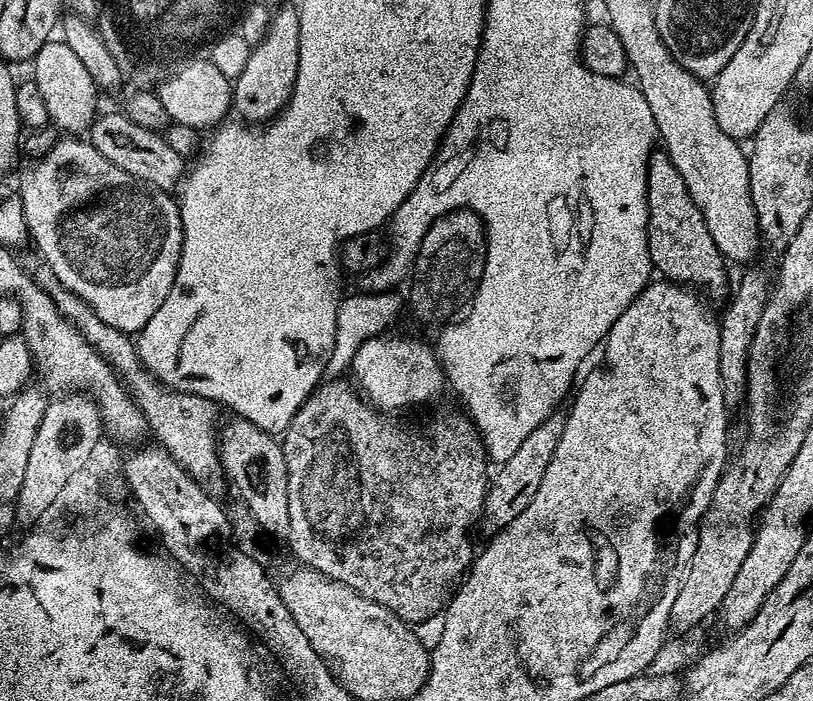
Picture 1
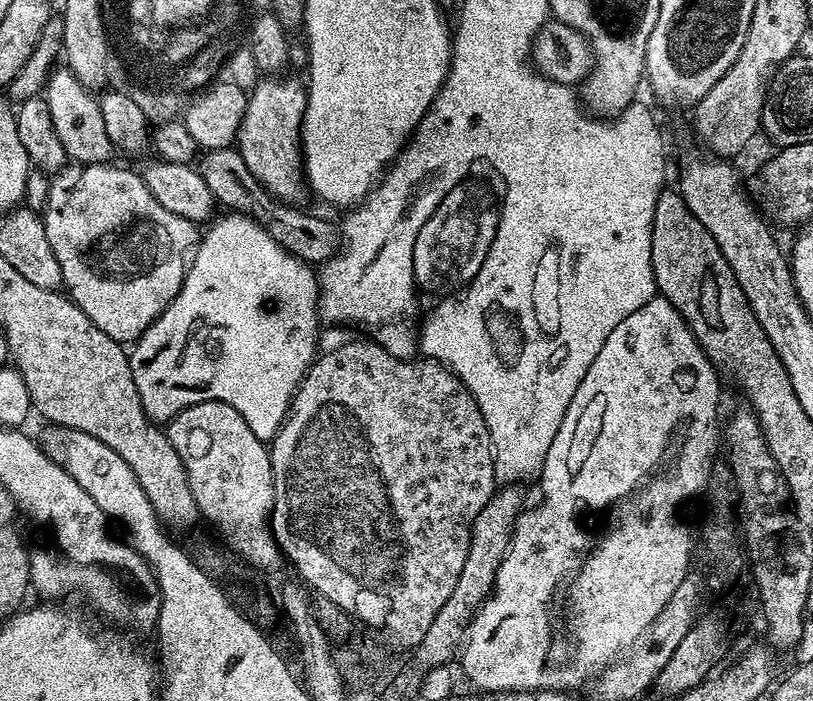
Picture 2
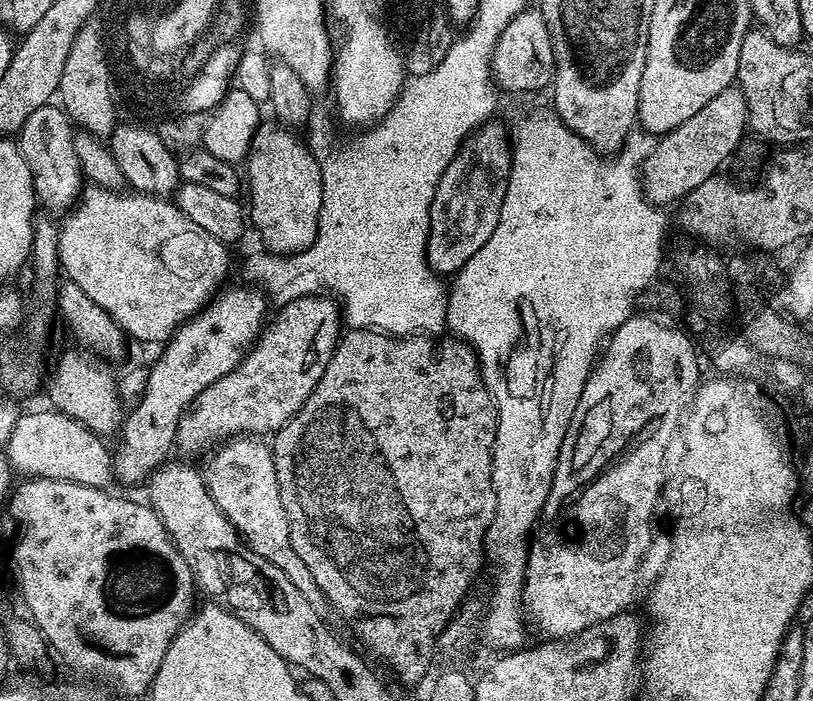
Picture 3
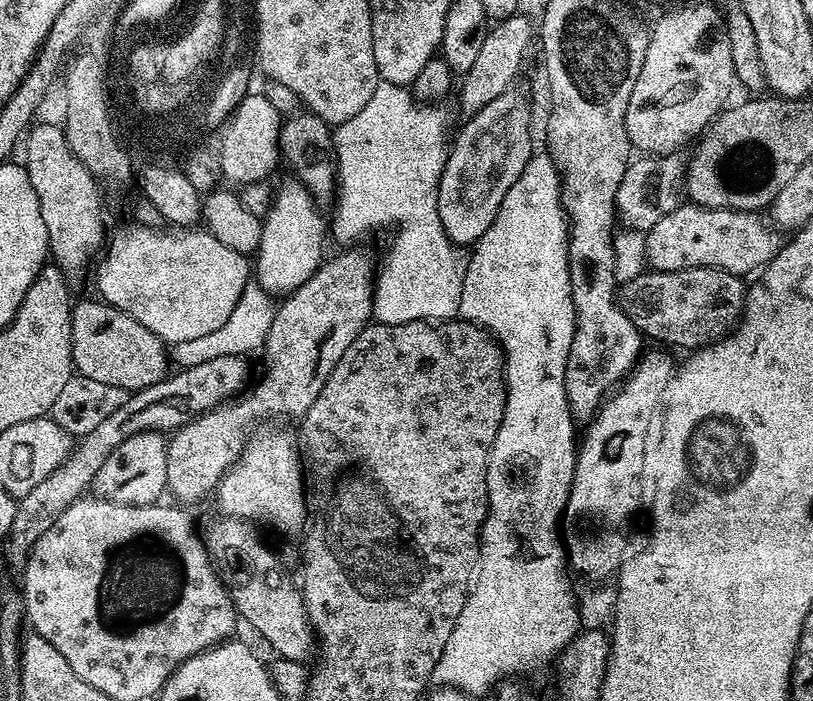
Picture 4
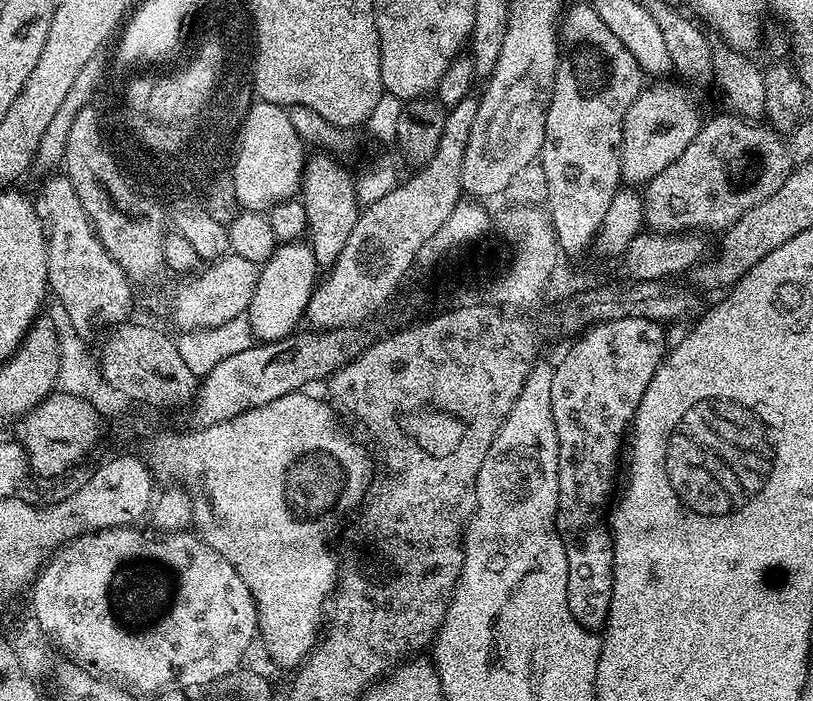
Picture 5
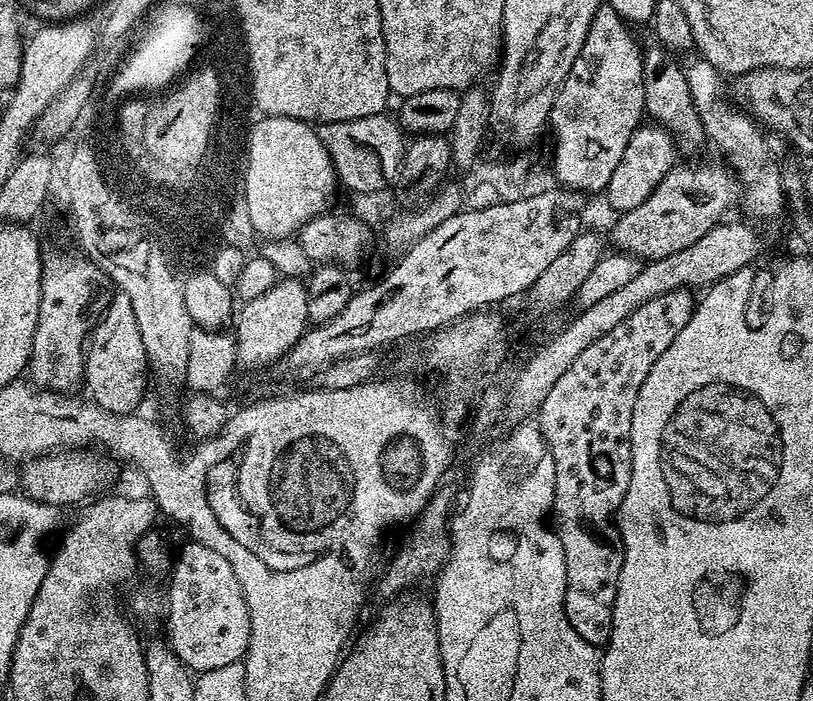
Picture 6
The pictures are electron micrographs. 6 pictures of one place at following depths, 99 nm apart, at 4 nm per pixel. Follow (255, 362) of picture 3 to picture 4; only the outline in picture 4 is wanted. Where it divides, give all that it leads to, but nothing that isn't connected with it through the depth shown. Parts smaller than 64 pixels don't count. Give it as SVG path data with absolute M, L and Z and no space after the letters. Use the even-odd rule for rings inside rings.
M352 246L340 250L337 256L329 255L309 280L279 301L272 314L270 334L264 339L264 373L257 384L255 381L231 402L219 404L171 433L167 441L166 482L167 491L176 499L173 501L189 506L198 503L207 492L209 495L222 475L222 468L216 464L235 464L260 426L256 424L279 416L302 418L314 406L314 398L322 394L322 386L338 366L346 346L373 319L374 264L358 249Z

